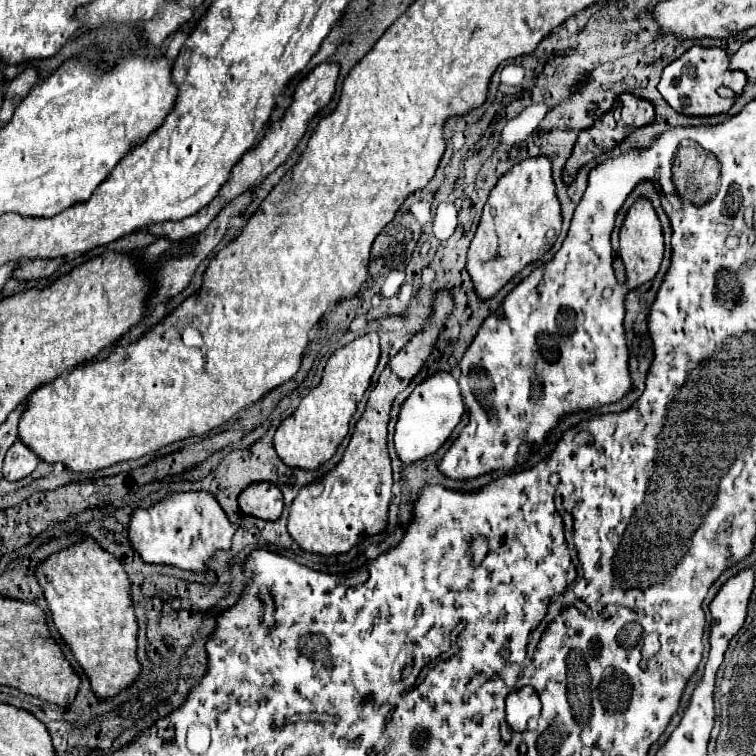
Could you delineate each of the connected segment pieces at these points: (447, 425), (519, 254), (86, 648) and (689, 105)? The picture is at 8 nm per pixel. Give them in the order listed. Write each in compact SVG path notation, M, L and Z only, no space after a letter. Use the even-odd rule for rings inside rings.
M449 372L433 374L423 384L417 384L413 394L401 406L401 414L395 426L395 450L399 460L405 464L413 464L435 454L461 422L463 412L465 406L459 384Z
M547 156L527 158L513 166L491 190L475 238L467 252L467 272L481 300L495 296L527 264L539 260L561 232L561 204L551 178Z
M87 538L81 544L51 554L37 568L35 576L43 586L53 622L89 676L95 696L107 700L129 688L141 674L137 660L139 622L133 610L131 580L121 562Z
M693 46L683 56L679 56L675 62L671 62L657 84L657 90L667 100L667 104L685 116L715 116L727 112L735 98L743 94L743 88L747 84L747 76L743 72L729 68L729 56L721 48L703 48ZM719 86L727 86L735 92L735 98L721 98L715 90Z

